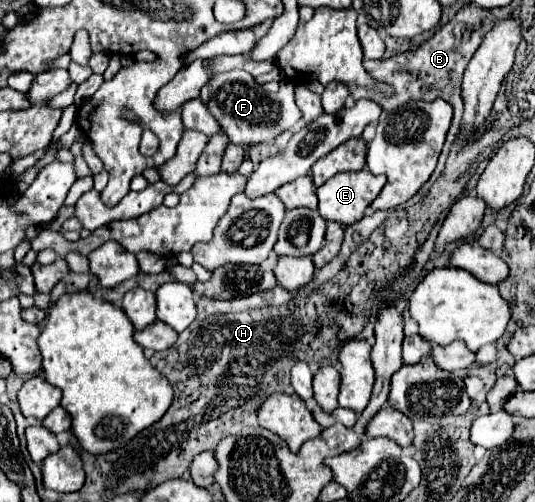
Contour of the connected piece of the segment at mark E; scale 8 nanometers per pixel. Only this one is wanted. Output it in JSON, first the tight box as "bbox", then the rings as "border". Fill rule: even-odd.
{"bbox":[316,169,384,225],"border":[[[366,169],[338,173],[316,189],[318,211],[324,219],[352,225],[364,217],[366,207],[378,197],[384,183],[384,175],[372,175]]]}

